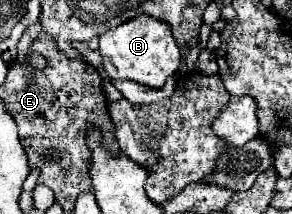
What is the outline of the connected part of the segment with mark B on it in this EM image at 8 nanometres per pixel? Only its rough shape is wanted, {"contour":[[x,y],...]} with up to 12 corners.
{"contour":[[136,16],[100,36],[104,74],[162,88],[172,28]]}

